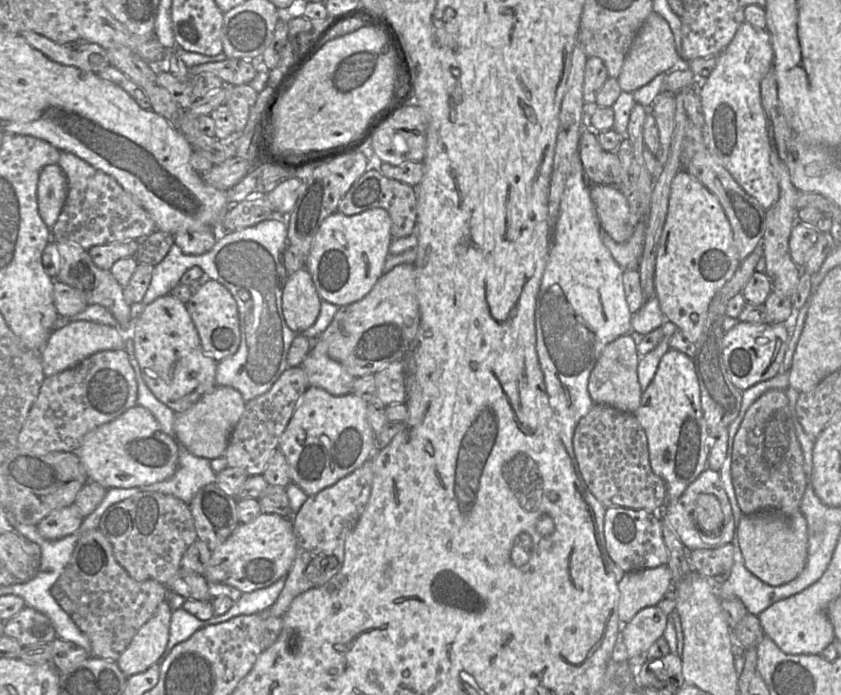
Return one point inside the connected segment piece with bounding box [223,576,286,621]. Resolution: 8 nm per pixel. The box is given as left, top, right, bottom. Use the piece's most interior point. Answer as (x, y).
(259, 600)

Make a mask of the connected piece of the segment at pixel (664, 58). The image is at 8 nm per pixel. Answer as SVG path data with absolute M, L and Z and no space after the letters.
M652 11L637 32L617 78L622 91L633 93L645 86L657 75L668 73L685 64L676 50L674 36L668 22L658 13Z

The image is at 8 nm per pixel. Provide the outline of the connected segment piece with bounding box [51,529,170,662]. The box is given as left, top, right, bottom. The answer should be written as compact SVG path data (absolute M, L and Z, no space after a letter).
M98 530L83 533L51 594L91 643L91 655L119 659L139 629L154 615L170 590L155 580L138 582L117 562L110 542Z

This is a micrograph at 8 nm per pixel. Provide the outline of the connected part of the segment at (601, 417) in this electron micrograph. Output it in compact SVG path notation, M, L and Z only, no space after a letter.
M594 404L573 434L573 461L587 489L606 507L661 512L667 503L664 480L650 466L647 436L633 413Z

